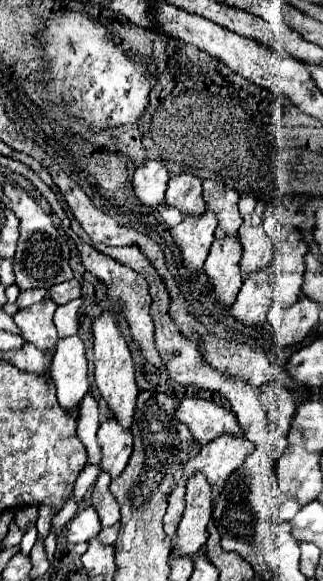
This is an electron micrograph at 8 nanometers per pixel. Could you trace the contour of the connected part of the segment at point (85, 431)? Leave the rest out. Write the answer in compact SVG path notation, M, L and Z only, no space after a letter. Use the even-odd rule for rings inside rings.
M88 393L80 403L80 417L78 417L78 437L82 439L86 451L88 451L88 465L100 463L100 447L96 443L96 431L98 431L98 403Z

